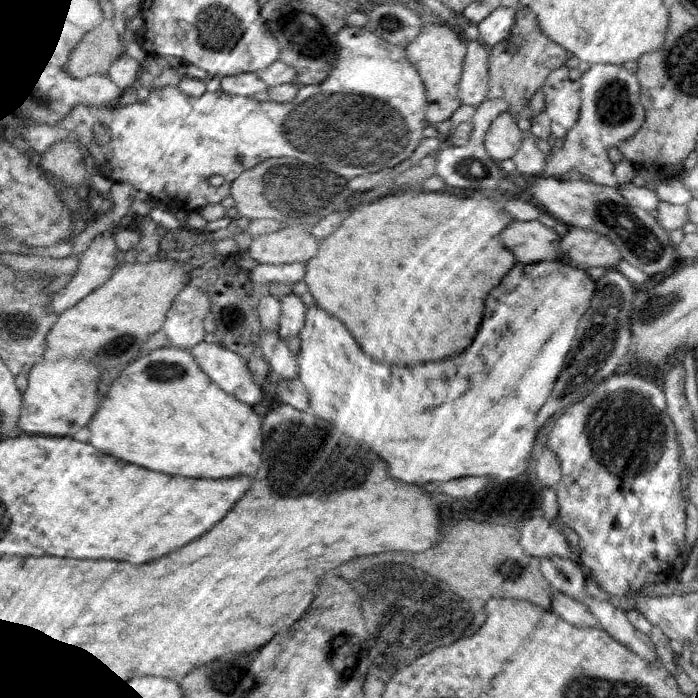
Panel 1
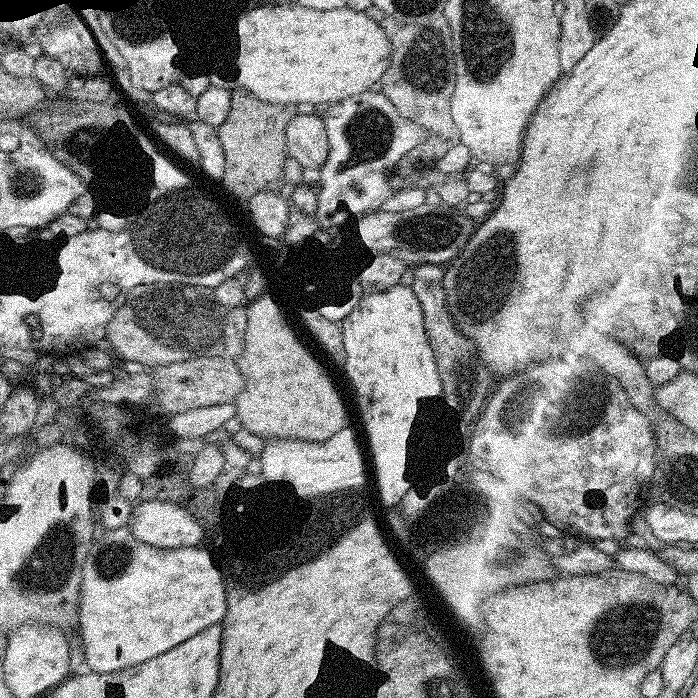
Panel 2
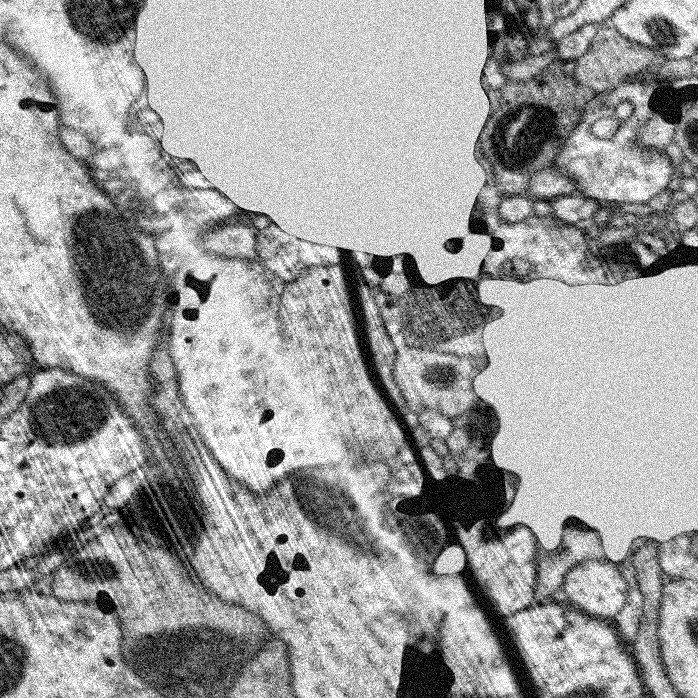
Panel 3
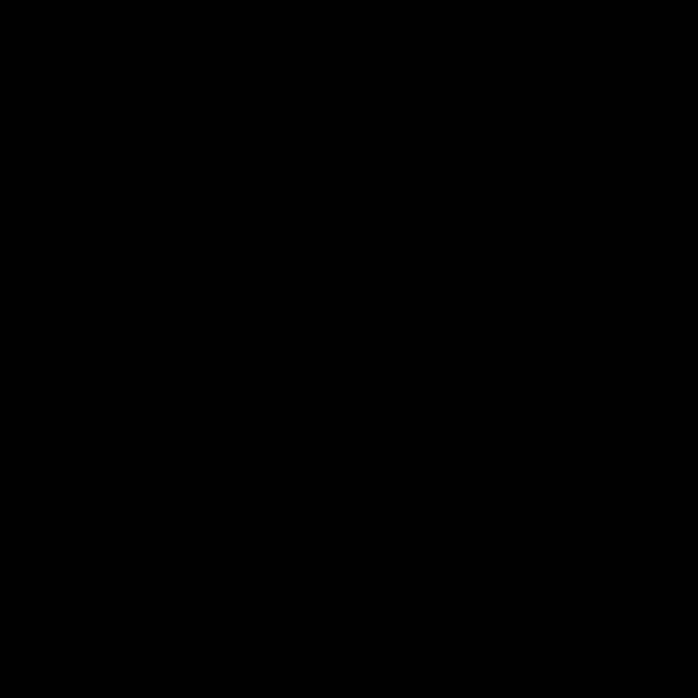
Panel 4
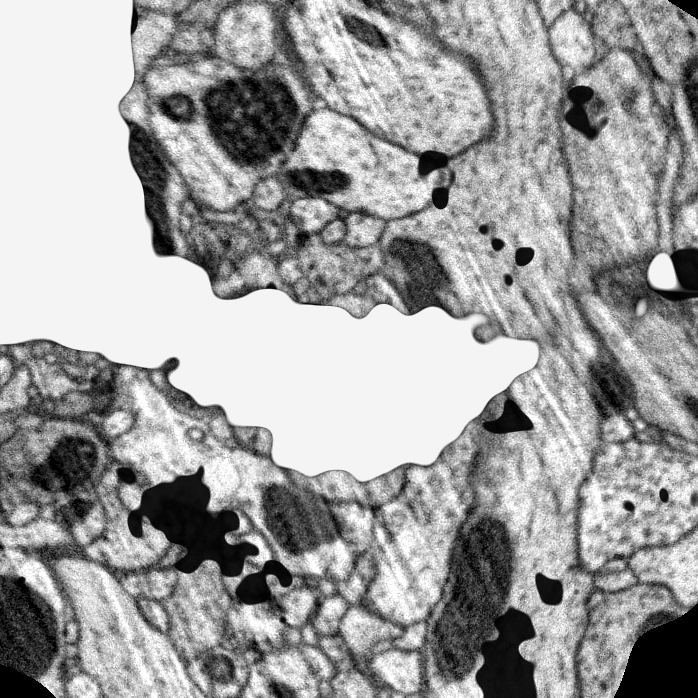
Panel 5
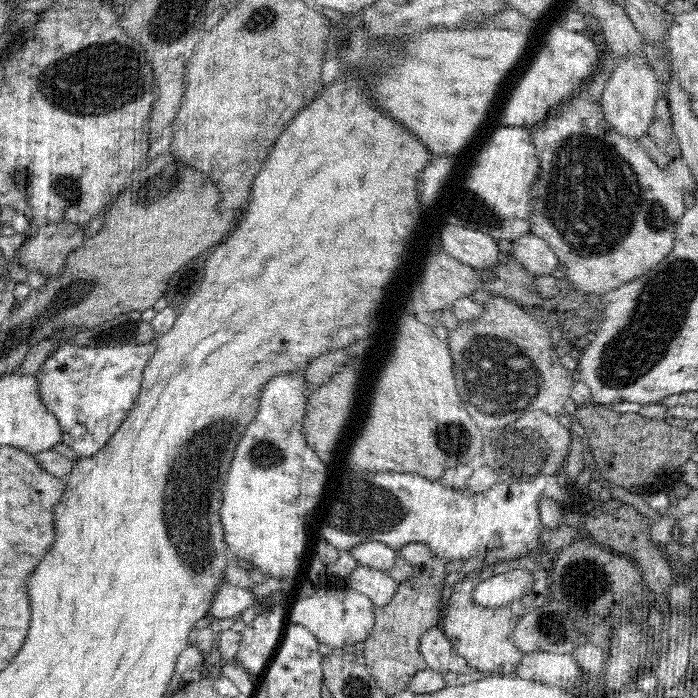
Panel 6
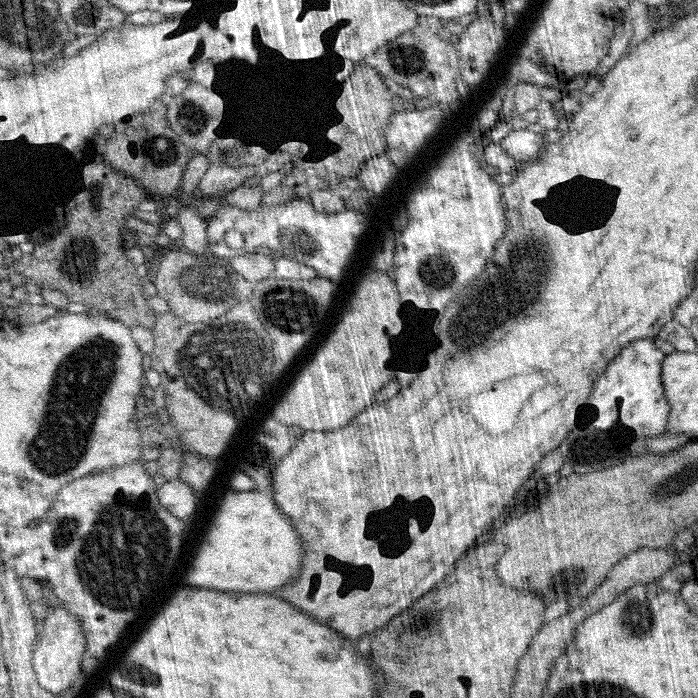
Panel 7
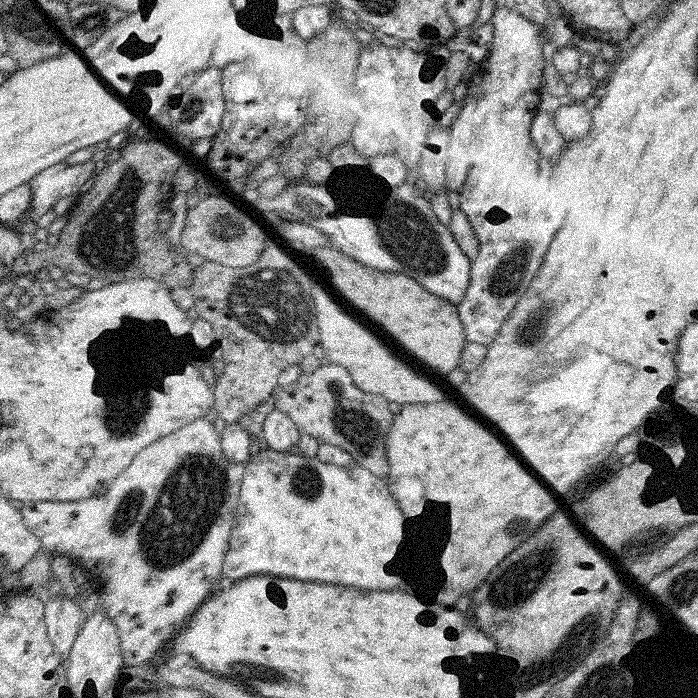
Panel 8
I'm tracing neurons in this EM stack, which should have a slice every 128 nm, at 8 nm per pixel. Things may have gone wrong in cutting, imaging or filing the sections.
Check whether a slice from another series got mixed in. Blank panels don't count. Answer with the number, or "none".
none

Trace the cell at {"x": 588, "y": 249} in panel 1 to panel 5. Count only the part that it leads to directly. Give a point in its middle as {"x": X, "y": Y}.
{"x": 356, "y": 590}

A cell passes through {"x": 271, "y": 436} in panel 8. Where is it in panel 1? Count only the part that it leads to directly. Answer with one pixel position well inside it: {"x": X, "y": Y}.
{"x": 223, "y": 365}

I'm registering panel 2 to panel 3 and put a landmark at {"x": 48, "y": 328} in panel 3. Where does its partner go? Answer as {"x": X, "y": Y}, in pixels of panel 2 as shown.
{"x": 564, "y": 318}

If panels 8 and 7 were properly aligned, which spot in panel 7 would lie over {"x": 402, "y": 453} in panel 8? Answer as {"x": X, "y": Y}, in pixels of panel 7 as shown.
{"x": 313, "y": 480}

